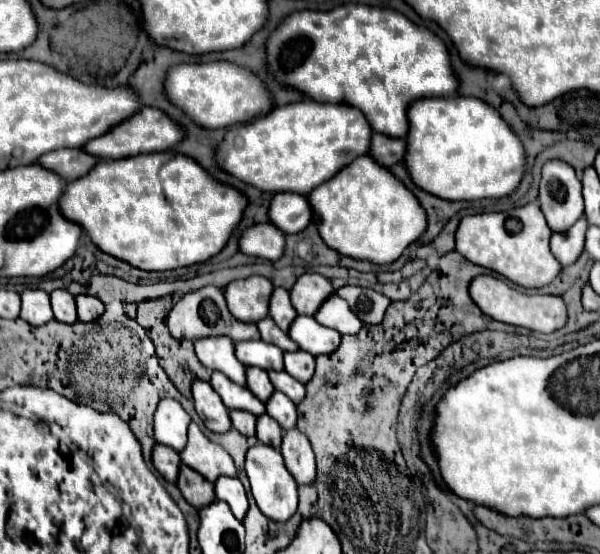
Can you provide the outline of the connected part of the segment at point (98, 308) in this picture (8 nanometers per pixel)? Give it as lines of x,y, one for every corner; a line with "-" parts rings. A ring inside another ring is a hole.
76,295
78,321
94,321
104,313
104,305
100,299
92,295

